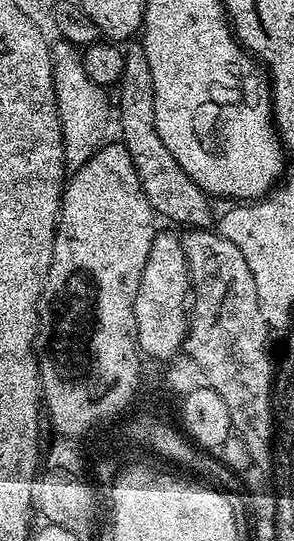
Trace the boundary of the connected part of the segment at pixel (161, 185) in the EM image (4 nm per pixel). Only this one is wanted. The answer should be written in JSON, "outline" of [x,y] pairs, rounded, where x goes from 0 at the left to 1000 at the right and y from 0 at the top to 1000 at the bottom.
{"outline":[[[452,72],[422,85],[425,115],[418,116],[418,139],[405,152],[405,163],[395,166],[398,187],[391,179],[391,216],[412,222],[408,266],[446,287],[459,301],[459,316],[473,323],[473,338],[486,346],[486,360],[514,375],[524,396],[537,403],[565,401],[575,409],[592,409],[602,416],[629,416],[643,423],[707,423],[728,414],[731,394],[724,401],[724,379],[714,359],[684,351],[677,344],[609,309],[595,287],[568,279],[568,270],[554,266],[554,257],[541,257],[541,242],[527,242],[527,153],[514,153],[514,122],[500,118],[500,94],[480,85],[476,74]]]}

